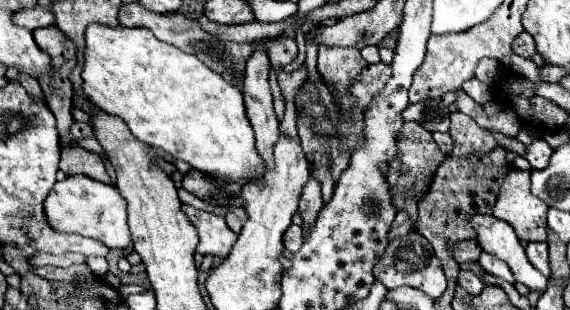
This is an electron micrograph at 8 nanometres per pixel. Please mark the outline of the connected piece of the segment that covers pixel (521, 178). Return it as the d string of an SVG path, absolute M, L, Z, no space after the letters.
M511 169L505 177L493 215L507 221L519 239L547 241L547 203L531 193L529 171Z

